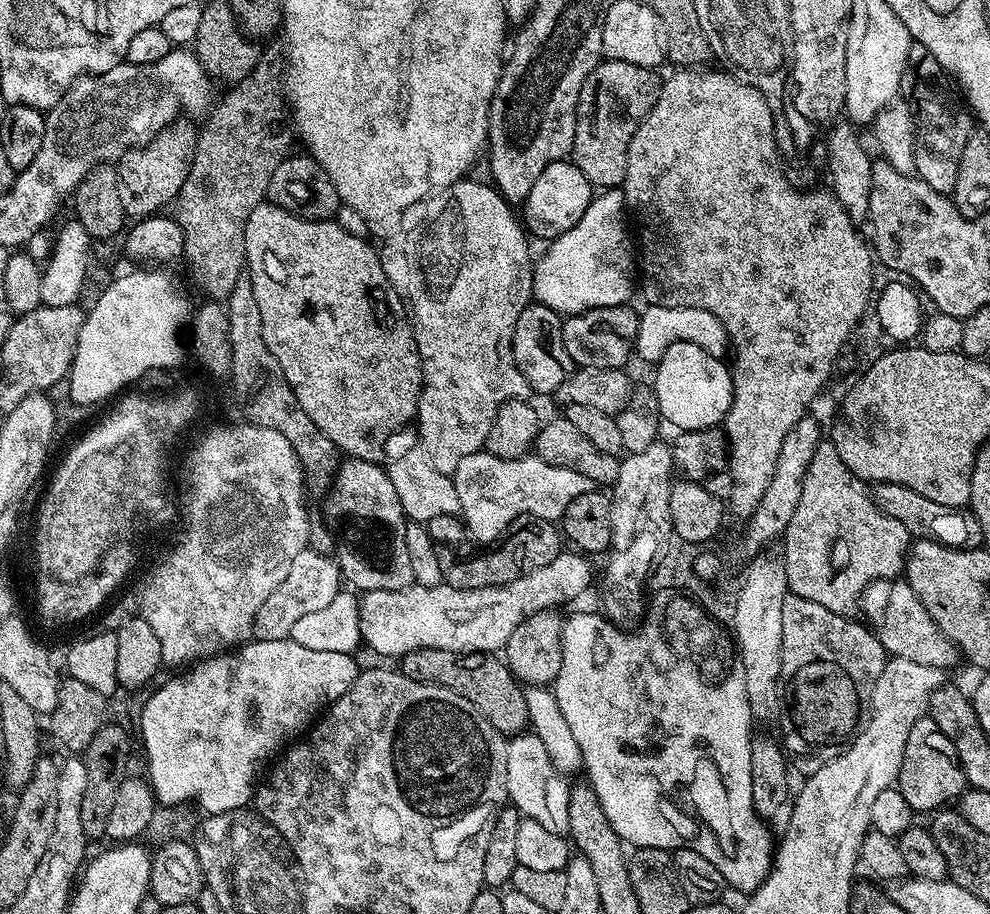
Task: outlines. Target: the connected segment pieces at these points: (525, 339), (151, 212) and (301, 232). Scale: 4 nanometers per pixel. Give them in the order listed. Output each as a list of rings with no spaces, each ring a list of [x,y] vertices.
[[[530,302],[522,310],[522,314],[518,314],[518,322],[512,335],[512,353],[522,378],[526,378],[533,393],[556,393],[558,386],[562,386],[562,382],[566,382],[566,378],[570,378],[574,370],[570,354],[566,354],[566,346],[562,342],[561,323],[561,313],[550,310],[539,302]]]
[[[181,118],[173,122],[170,126],[166,126],[161,132],[143,148],[134,148],[131,152],[127,152],[120,157],[118,161],[118,171],[120,174],[120,182],[126,195],[123,198],[124,214],[128,218],[143,218],[146,216],[154,216],[165,211],[164,208],[175,201],[176,196],[182,190],[182,182],[186,182],[186,174],[190,174],[190,166],[194,162],[194,154],[196,153],[197,131],[187,124],[187,119]]]
[[[265,202],[250,210],[250,218],[246,218],[246,242],[244,243],[244,260],[246,274],[252,279],[254,299],[258,301],[258,314],[262,314],[262,338],[266,338],[266,346],[270,346],[270,354],[278,358],[278,366],[282,366],[282,374],[286,374],[286,382],[294,390],[294,398],[298,398],[298,406],[310,414],[310,422],[330,438],[330,442],[345,457],[354,460],[373,460],[380,462],[385,459],[384,447],[388,444],[392,432],[399,430],[403,424],[412,424],[416,418],[416,407],[420,401],[420,391],[424,388],[422,362],[418,354],[416,336],[412,332],[412,321],[406,311],[406,305],[390,286],[386,278],[386,270],[382,270],[380,253],[368,245],[363,236],[350,234],[350,230],[342,230],[335,219],[308,220],[279,208],[277,204]]]

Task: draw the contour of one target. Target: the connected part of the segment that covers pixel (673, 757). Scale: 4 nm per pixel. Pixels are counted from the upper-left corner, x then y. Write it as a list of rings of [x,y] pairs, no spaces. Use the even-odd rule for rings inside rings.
[[[576,610],[573,616],[565,619],[562,630],[562,670],[558,670],[558,678],[554,685],[554,691],[558,698],[558,707],[562,710],[562,715],[566,717],[566,722],[570,730],[574,733],[574,739],[578,742],[578,750],[582,750],[584,759],[583,771],[588,772],[587,783],[592,785],[594,794],[598,794],[598,802],[602,802],[602,810],[606,813],[606,818],[610,821],[610,826],[620,835],[625,845],[637,848],[667,848],[675,850],[677,848],[689,848],[698,850],[702,858],[707,858],[722,874],[725,885],[729,889],[737,888],[743,894],[751,894],[762,886],[762,882],[768,877],[772,870],[774,859],[774,836],[768,833],[767,823],[762,822],[761,817],[756,815],[754,810],[754,794],[752,793],[752,741],[754,739],[754,721],[750,702],[746,698],[746,674],[742,670],[742,662],[738,659],[736,645],[729,639],[720,636],[716,632],[716,640],[720,640],[720,648],[712,648],[712,652],[720,652],[720,684],[716,688],[708,688],[712,680],[704,680],[704,676],[696,676],[688,664],[680,664],[680,660],[662,660],[662,676],[656,680],[656,670],[650,670],[646,674],[646,668],[642,668],[642,676],[614,676],[614,672],[598,672],[602,664],[588,654],[588,626],[590,618],[584,618],[584,610]]]

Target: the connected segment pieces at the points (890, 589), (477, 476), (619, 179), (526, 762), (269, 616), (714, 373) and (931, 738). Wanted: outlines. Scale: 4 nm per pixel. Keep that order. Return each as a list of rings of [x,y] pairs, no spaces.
[[[907,579],[876,580],[862,597],[862,616],[867,627],[882,642],[885,653],[892,658],[906,658],[906,662],[922,662],[922,666],[934,666],[951,670],[958,660],[956,644],[942,634],[942,630],[930,618],[926,606],[914,594]]]
[[[486,450],[470,454],[462,458],[458,466],[451,472],[454,490],[458,490],[460,503],[459,515],[469,537],[477,540],[477,545],[488,546],[499,540],[500,535],[515,524],[518,518],[535,518],[538,520],[559,521],[563,516],[566,506],[578,498],[578,494],[593,491],[594,485],[590,478],[578,474],[578,470],[566,470],[562,466],[550,466],[542,462],[542,458],[535,454],[519,456],[516,460],[508,460],[505,456],[495,456]]]
[[[604,60],[586,78],[576,107],[576,129],[570,159],[586,174],[597,189],[620,188],[626,174],[628,143],[636,125],[654,106],[661,81],[650,68],[634,66],[634,62]]]
[[[531,730],[525,731],[523,734],[517,734],[508,740],[508,749],[506,750],[506,782],[508,783],[508,800],[511,807],[519,810],[521,817],[525,820],[533,820],[538,822],[554,834],[564,836],[570,826],[570,787],[569,781],[554,766],[554,762],[550,762],[550,754],[546,754],[546,746],[542,746],[542,738],[538,738]]]
[[[306,547],[290,566],[290,574],[286,574],[286,582],[258,606],[258,614],[254,618],[252,636],[258,640],[287,640],[294,630],[294,622],[298,622],[306,614],[322,610],[342,590],[340,566],[332,556],[318,554],[313,548]]]
[[[674,342],[666,354],[662,354],[660,363],[655,365],[656,401],[660,407],[661,417],[673,424],[673,429],[689,432],[703,428],[715,428],[723,421],[730,410],[732,401],[732,374],[729,365],[724,360],[714,358],[714,354],[706,354],[702,346],[694,346],[694,342]]]
[[[925,714],[921,720],[914,722],[914,727],[910,730],[910,738],[906,738],[906,750],[902,754],[898,787],[902,796],[906,798],[906,802],[910,802],[913,813],[916,814],[920,814],[920,812],[932,814],[951,805],[948,803],[952,799],[953,803],[957,798],[963,796],[968,788],[968,779],[960,768],[958,750],[954,750],[954,742],[950,742],[950,738],[946,738],[946,734],[942,734],[942,730],[938,730],[938,722],[934,722],[931,715]]]

